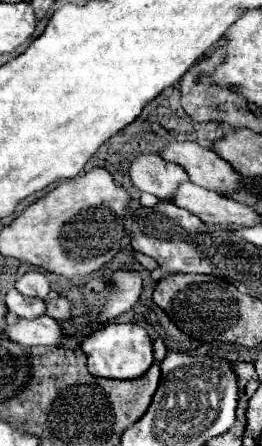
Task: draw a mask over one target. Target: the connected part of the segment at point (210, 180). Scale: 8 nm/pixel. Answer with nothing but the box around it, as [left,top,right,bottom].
[160,143,242,195]

